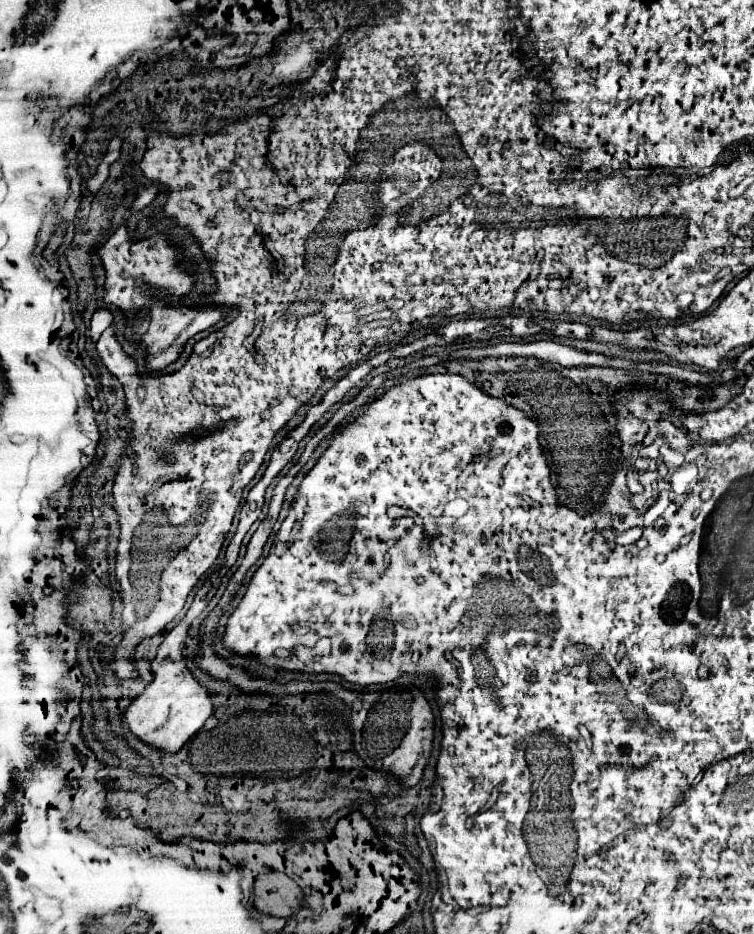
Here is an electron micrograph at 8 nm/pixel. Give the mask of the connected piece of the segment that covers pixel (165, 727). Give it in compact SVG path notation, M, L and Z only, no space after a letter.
M181 623L167 633L165 641L159 645L157 657L153 659L153 683L149 683L147 689L135 697L123 715L123 721L135 737L165 751L179 751L213 713L215 695L209 693L207 687L201 685L189 671L187 657L183 655L185 639L187 623Z

